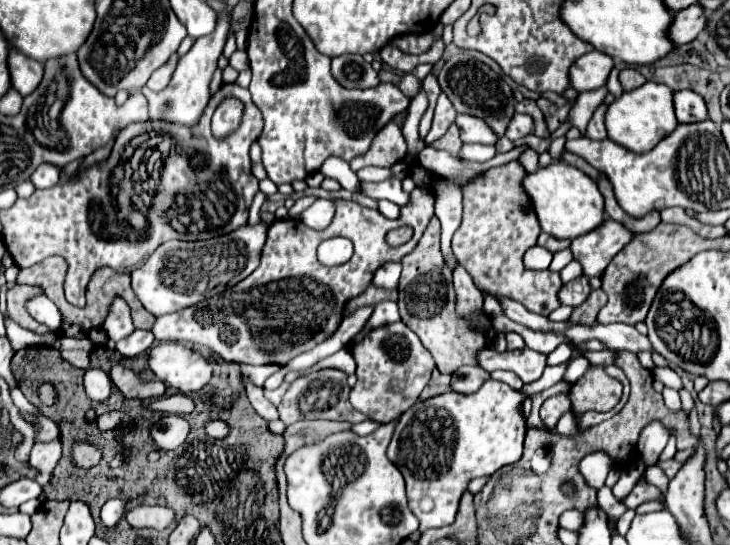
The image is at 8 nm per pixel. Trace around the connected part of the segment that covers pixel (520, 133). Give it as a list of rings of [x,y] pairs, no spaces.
[[[515,113],[515,117],[511,119],[511,125],[507,125],[507,133],[505,137],[511,139],[511,141],[517,141],[525,135],[529,135],[533,129],[533,119],[529,115],[523,115],[523,113]]]

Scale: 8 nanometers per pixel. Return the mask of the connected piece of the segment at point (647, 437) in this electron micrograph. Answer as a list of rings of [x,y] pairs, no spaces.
[[[651,421],[643,427],[643,433],[637,441],[637,455],[647,461],[647,465],[655,465],[659,461],[661,451],[669,441],[669,431],[661,421]]]

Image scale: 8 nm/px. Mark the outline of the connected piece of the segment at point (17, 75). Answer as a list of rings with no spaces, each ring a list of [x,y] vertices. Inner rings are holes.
[[[11,49],[9,53],[9,71],[11,71],[11,85],[17,89],[23,97],[31,95],[37,87],[39,81],[43,79],[43,63],[23,55],[17,49]]]

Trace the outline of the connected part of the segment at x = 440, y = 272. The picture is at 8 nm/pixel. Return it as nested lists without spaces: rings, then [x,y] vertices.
[[[433,217],[425,229],[419,245],[413,253],[401,259],[401,281],[399,281],[399,313],[401,321],[421,339],[421,343],[431,351],[435,365],[441,373],[453,373],[461,365],[477,365],[479,349],[487,347],[487,329],[491,329],[491,319],[477,311],[471,319],[463,319],[455,313],[455,289],[451,285],[451,269],[445,265],[439,249],[441,225]]]

